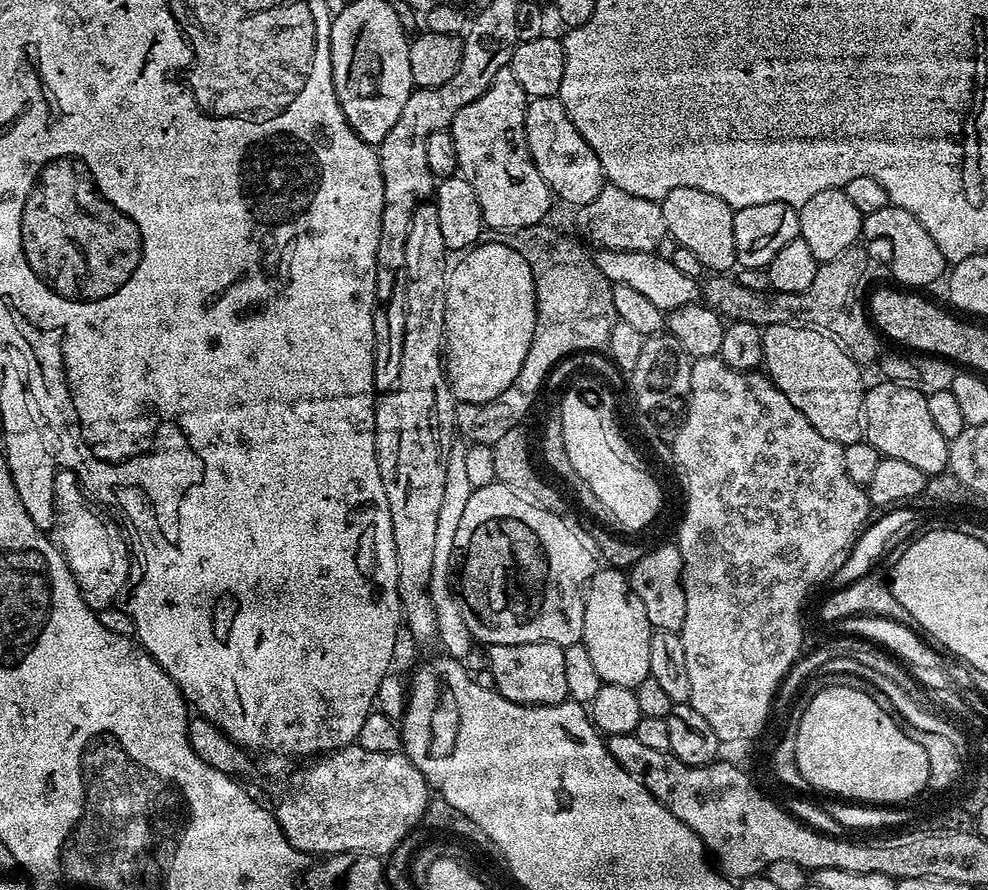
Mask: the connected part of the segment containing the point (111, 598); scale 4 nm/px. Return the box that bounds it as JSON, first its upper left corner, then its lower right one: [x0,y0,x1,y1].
[50,468,130,613]

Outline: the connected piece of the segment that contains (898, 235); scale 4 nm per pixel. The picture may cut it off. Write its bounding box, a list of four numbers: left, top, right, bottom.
[862,206,946,290]

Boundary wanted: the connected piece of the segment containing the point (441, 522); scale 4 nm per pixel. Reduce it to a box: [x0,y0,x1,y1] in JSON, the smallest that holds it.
[428,454,474,662]

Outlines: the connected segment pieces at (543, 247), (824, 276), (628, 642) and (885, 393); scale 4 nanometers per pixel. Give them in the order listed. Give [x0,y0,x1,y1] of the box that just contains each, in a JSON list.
[[482,226,617,369],[701,246,882,366],[582,566,653,689],[862,382,950,478]]

